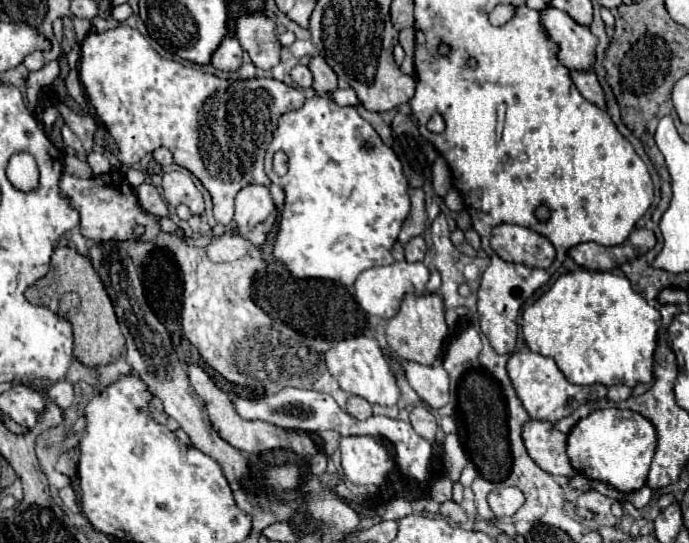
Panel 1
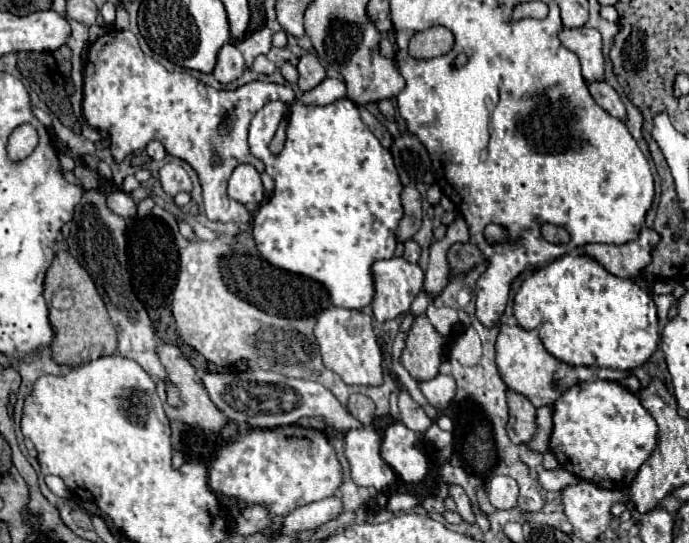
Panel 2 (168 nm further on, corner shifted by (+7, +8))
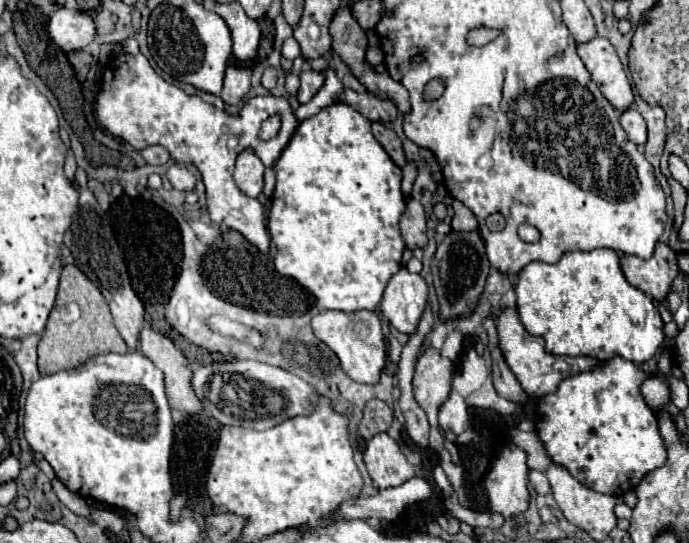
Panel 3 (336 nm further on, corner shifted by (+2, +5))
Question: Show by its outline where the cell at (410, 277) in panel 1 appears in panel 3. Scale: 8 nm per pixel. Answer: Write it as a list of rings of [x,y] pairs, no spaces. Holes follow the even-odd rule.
[[[402,267],[386,285],[380,301],[382,315],[404,335],[416,333],[416,325],[428,303],[428,287],[420,275]]]

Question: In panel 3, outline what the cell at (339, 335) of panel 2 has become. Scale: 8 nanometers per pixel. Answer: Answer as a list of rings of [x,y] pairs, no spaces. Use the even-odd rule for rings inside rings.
[[[324,311],[312,319],[312,331],[338,355],[342,369],[354,381],[366,385],[378,383],[380,371],[386,363],[386,345],[382,335],[382,323],[374,311]]]

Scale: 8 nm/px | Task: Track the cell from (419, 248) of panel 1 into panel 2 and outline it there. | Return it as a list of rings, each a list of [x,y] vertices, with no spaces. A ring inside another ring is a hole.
[[[407,240],[407,242],[405,242],[403,258],[409,260],[409,262],[417,262],[417,260],[419,260],[419,254],[421,254],[421,246],[419,246],[415,240]]]

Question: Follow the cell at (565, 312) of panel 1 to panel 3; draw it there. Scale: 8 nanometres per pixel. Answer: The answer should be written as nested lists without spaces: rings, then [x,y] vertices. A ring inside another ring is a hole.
[[[614,249],[568,251],[558,263],[530,263],[526,265],[514,285],[518,297],[518,315],[528,333],[544,337],[546,349],[552,355],[588,355],[594,359],[608,359],[620,355],[632,363],[644,363],[654,357],[664,341],[664,323],[652,299],[640,289],[632,287],[622,269],[620,255]]]

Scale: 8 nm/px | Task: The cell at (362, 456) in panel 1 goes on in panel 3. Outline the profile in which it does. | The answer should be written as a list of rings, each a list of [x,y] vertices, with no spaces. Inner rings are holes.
[[[378,433],[366,443],[364,463],[376,489],[402,485],[416,475],[414,465],[402,453],[398,441],[388,433]]]

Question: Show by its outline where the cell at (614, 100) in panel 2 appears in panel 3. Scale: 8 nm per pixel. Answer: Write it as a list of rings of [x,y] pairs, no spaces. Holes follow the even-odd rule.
[[[632,107],[620,115],[620,123],[622,123],[624,131],[628,133],[628,139],[632,143],[636,143],[638,147],[642,147],[646,141],[646,123],[644,123],[642,115]]]

